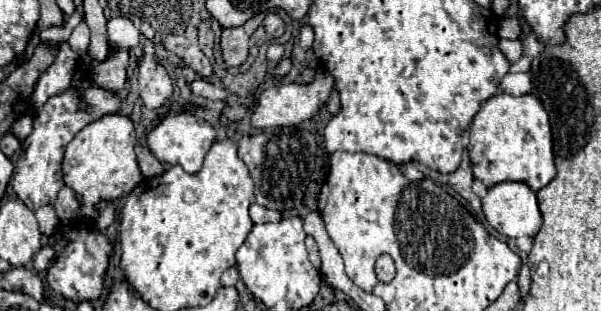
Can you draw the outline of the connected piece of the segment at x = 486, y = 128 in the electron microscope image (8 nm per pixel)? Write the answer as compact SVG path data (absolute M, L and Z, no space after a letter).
M499 93L487 99L473 117L467 133L473 177L485 187L493 187L503 181L523 181L533 191L539 191L557 175L549 115L533 95L513 97Z

